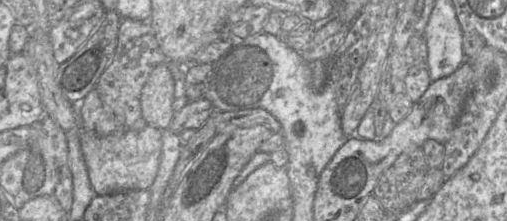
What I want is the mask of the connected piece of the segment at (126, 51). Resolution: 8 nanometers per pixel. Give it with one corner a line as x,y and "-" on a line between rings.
122,18
114,56
100,77
96,89
103,103
123,123
126,129
139,131
148,124
142,117
141,92
151,72
159,64
172,62
162,51
150,19
142,21

